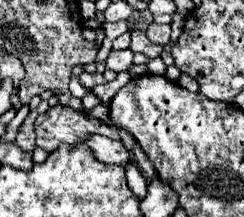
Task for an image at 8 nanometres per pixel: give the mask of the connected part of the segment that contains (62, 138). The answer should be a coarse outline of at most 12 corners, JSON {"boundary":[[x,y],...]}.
{"boundary":[[63,105],[35,121],[37,147],[59,143],[89,135],[121,141],[115,129]]}

